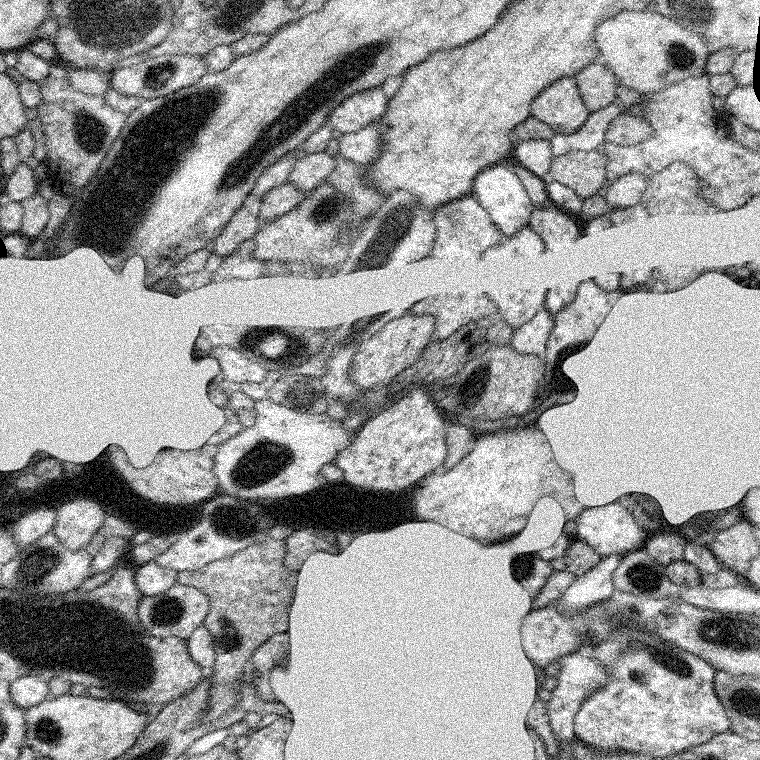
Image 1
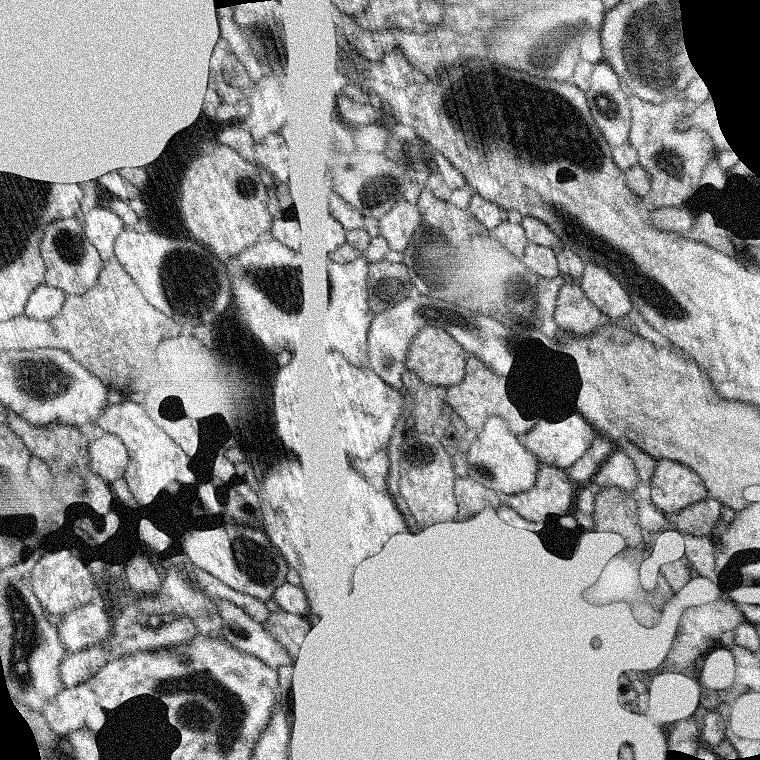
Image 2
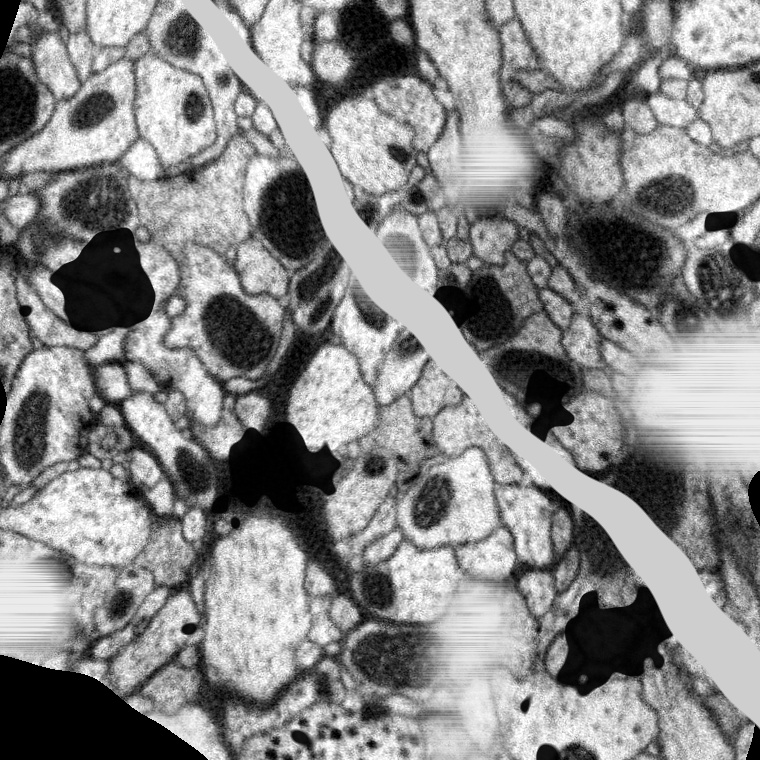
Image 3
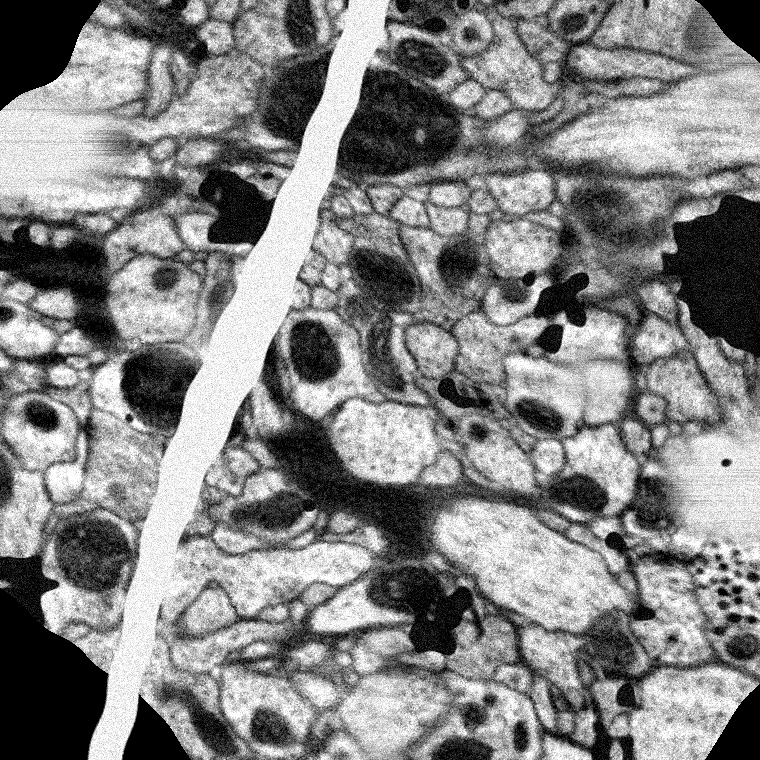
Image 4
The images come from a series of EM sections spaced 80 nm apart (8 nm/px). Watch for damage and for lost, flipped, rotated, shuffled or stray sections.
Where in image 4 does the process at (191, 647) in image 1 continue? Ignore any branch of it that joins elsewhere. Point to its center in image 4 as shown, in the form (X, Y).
(64, 482)

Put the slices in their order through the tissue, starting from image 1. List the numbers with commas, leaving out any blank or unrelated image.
1, 2, 4, 3

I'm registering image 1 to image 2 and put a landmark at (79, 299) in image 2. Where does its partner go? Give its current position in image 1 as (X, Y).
(214, 614)

